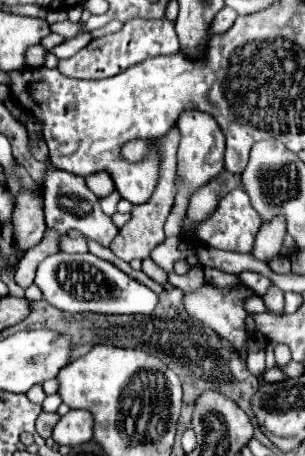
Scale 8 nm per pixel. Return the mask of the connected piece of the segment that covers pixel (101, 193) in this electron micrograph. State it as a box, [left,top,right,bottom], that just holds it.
[86,174,114,198]

